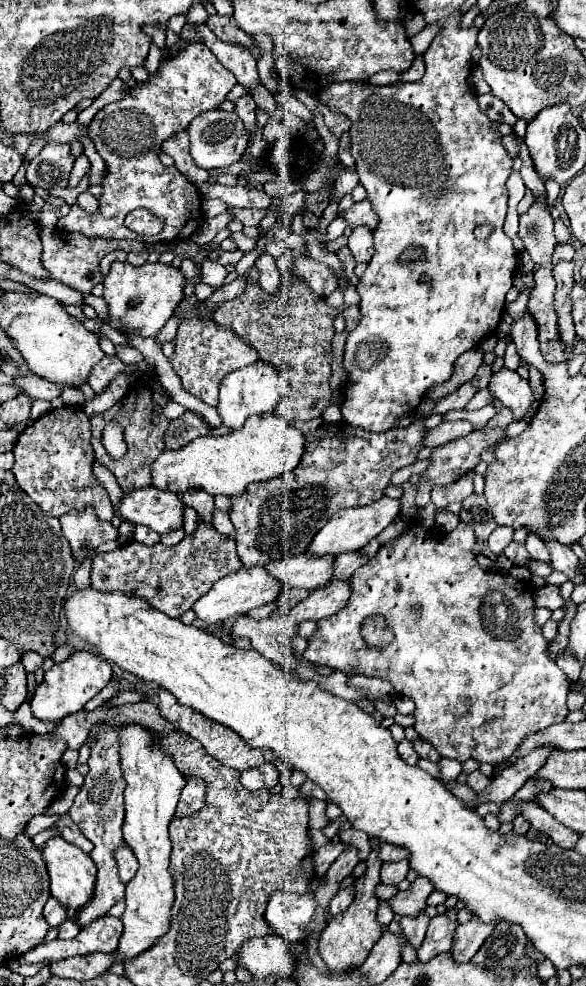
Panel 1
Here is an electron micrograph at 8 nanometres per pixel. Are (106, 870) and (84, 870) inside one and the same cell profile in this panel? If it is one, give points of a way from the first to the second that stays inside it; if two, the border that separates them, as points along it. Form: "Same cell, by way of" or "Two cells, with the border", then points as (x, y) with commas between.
Two cells, with the border (78, 923), (79, 913), (91, 901), (95, 892), (97, 866), (93, 859), (91, 859), (90, 854)

